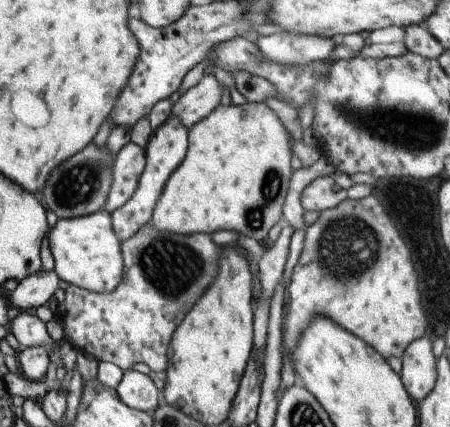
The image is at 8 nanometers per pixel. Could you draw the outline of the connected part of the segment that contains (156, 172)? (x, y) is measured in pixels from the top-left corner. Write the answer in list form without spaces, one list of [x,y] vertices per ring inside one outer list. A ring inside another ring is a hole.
[[[169,114],[166,121],[150,134],[144,147],[145,168],[143,168],[143,174],[139,176],[137,188],[131,194],[129,200],[126,200],[119,208],[111,212],[111,228],[117,240],[122,241],[133,236],[138,228],[150,222],[153,206],[155,206],[155,202],[157,202],[157,198],[159,198],[159,194],[163,190],[163,184],[167,182],[167,178],[173,174],[173,170],[181,164],[185,156],[187,133],[188,130],[181,124],[181,120],[177,116]]]

